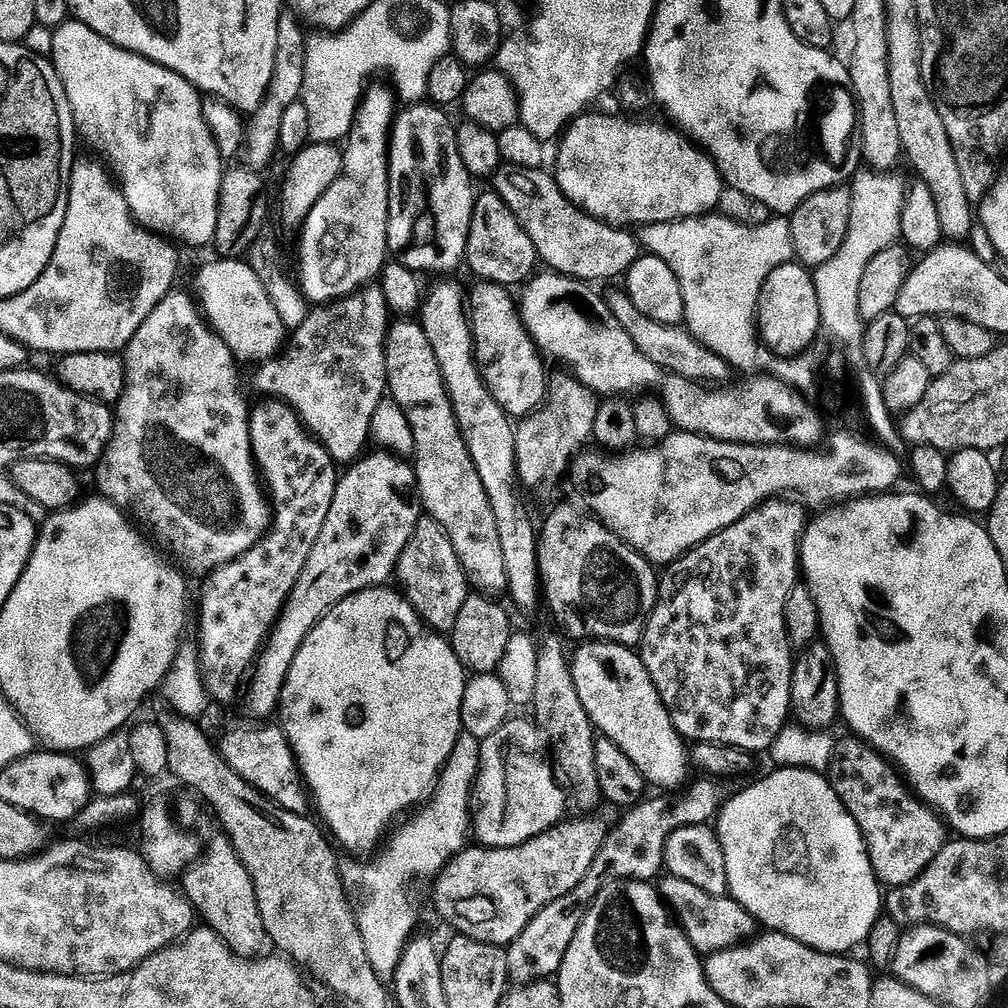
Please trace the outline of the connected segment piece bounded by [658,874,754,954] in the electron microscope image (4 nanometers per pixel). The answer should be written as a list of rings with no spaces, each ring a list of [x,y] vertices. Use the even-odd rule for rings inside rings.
[[[671,874],[665,875],[659,881],[658,891],[660,899],[664,901],[684,933],[688,935],[688,941],[701,954],[724,952],[727,948],[735,948],[749,935],[748,927],[753,927],[752,915],[738,901],[733,900],[731,895],[715,896],[694,886],[694,882],[686,882]]]

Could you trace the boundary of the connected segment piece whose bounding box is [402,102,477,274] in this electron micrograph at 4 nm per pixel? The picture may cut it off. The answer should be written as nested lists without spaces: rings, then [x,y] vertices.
[[[416,102],[405,107],[403,111],[408,115],[408,120],[412,120],[412,124],[416,124],[416,136],[420,136],[420,148],[424,148],[424,156],[428,156],[428,160],[424,160],[424,168],[428,168],[428,172],[432,172],[432,180],[428,180],[428,188],[432,188],[432,212],[436,212],[436,228],[440,228],[440,236],[435,236],[434,242],[420,242],[420,252],[414,250],[412,252],[403,252],[402,263],[410,271],[417,274],[423,274],[423,272],[450,274],[452,273],[450,271],[462,264],[468,251],[470,222],[474,214],[477,197],[477,193],[472,192],[474,177],[468,173],[462,158],[458,154],[456,128],[454,124],[448,121],[448,116],[444,113],[447,111],[443,107],[431,102]]]

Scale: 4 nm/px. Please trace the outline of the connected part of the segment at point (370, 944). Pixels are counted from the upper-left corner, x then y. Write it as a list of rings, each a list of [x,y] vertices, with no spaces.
[[[467,734],[461,735],[460,741],[456,743],[450,758],[444,764],[444,771],[438,777],[434,795],[427,805],[429,808],[421,816],[414,817],[412,824],[397,832],[392,845],[388,849],[387,847],[383,849],[385,852],[380,864],[354,869],[353,880],[347,881],[348,899],[352,901],[352,907],[356,910],[356,921],[360,927],[362,942],[366,942],[366,958],[370,958],[370,966],[374,966],[374,974],[378,974],[378,982],[382,982],[384,988],[391,989],[395,985],[396,971],[400,961],[406,956],[404,947],[412,936],[412,887],[422,883],[423,880],[435,881],[440,873],[469,847],[470,833],[474,828],[470,809],[474,804],[476,779],[480,775],[480,741]]]

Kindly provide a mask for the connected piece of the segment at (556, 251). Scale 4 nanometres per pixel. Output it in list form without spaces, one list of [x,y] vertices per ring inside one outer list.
[[[501,163],[494,177],[494,191],[496,195],[510,206],[514,218],[530,234],[530,242],[534,242],[534,250],[541,261],[544,260],[551,271],[570,276],[576,280],[596,282],[594,280],[612,280],[615,276],[623,277],[628,267],[642,254],[642,245],[631,231],[620,226],[603,224],[587,212],[583,212],[578,205],[570,203],[566,194],[561,190],[555,175],[544,168],[523,168],[513,164]]]

